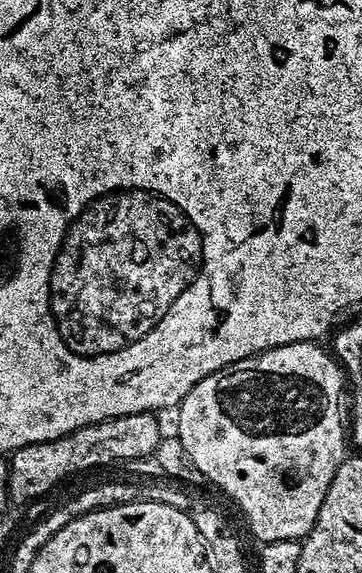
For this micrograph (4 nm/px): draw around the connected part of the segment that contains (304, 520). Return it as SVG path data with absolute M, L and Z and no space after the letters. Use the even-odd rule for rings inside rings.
M295 342L279 346L273 350L264 350L261 354L255 354L253 358L231 362L226 368L206 376L180 401L176 418L175 433L180 438L188 458L198 471L204 470L220 482L225 489L231 490L236 498L243 502L244 509L248 511L248 517L252 519L252 525L256 533L263 535L263 538L278 540L290 540L291 542L304 539L314 528L318 520L318 512L322 508L322 500L326 500L326 492L338 472L340 463L346 457L344 442L346 446L346 422L340 419L340 393L344 390L344 378L340 375L341 367L337 359L327 349L326 351L316 342Z

